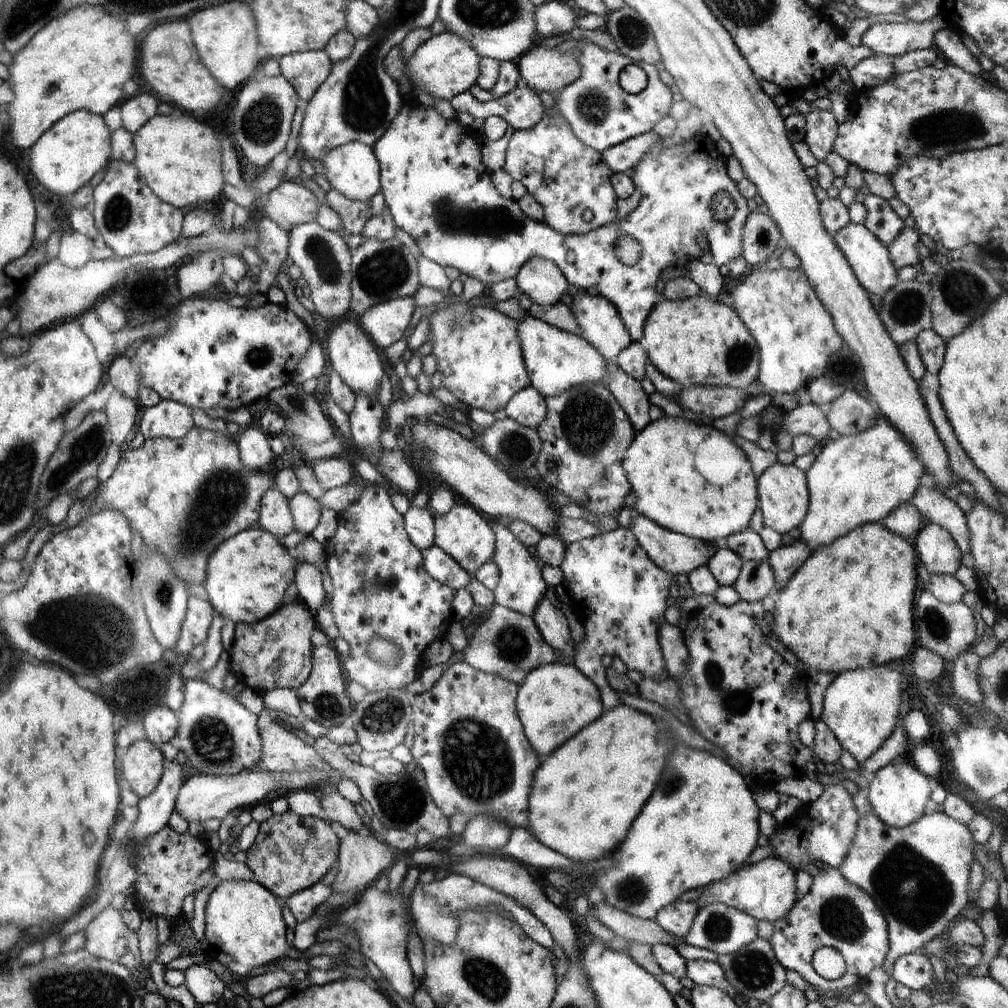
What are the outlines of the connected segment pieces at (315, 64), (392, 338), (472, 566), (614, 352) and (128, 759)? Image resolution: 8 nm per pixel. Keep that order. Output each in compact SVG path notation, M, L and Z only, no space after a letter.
M325 50L284 55L277 61L280 74L295 88L304 104L330 76L333 67L333 62Z
M414 297L394 299L368 307L360 315L359 326L378 348L388 348L398 342L410 324L414 312Z
M457 504L442 516L435 515L435 545L449 554L474 578L475 572L487 562L492 561L495 551L496 535L491 524L472 506Z
M584 290L578 291L571 298L572 314L578 323L579 334L586 339L605 358L614 360L620 352L633 343L632 337L617 311L617 308L602 295L592 296Z
M148 739L135 741L122 755L122 776L140 799L152 794L160 782L166 759Z

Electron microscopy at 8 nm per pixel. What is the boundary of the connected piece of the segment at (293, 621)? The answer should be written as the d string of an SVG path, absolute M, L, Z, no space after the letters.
M300 601L289 605L282 604L276 612L255 623L235 624L234 644L230 650L229 677L238 678L238 682L246 688L259 692L261 695L273 688L292 690L300 688L300 685L308 680L312 668L313 646L310 635L316 628L318 628L318 623L315 614Z

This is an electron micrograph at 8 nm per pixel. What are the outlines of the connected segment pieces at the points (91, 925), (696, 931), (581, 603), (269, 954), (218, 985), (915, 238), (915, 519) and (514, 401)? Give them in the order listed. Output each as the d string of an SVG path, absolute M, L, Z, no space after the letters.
M109 905L87 921L83 930L85 949L95 957L119 962L137 971L141 966L138 933L124 923L120 912Z
M714 903L698 909L685 943L706 948L718 955L727 955L750 944L757 937L757 922L753 916L724 903Z
M618 527L613 531L605 531L596 536L565 545L563 563L559 569L563 572L563 585L570 595L573 605L578 611L584 626L584 638L575 644L573 665L585 674L597 687L605 710L622 703L612 690L602 665L602 656L618 656L628 669L642 672L644 677L657 680L664 671L665 660L659 645L658 627L665 622L664 609L669 596L671 577L649 559L647 552L639 545L635 534L630 529Z
M255 879L222 881L206 902L204 924L209 944L207 956L240 978L248 978L254 968L292 956L294 951L286 941L288 929L282 919L281 904Z
M204 964L192 965L185 970L185 987L190 991L190 994L195 998L198 1006L216 1004L218 1000L228 994L228 985L222 981L209 966Z
M904 227L900 230L895 242L887 246L893 265L899 269L902 266L914 267L922 264L925 259L918 253L918 242L923 239L916 228Z
M907 502L893 508L888 516L879 520L878 523L893 532L893 534L908 538L908 536L918 534L922 530L924 527L923 522L924 518L918 512L918 509L911 502Z
M530 386L512 396L504 412L508 418L522 426L538 428L547 415L545 397Z

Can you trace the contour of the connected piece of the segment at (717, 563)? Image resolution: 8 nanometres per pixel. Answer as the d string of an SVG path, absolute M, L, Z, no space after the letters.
M720 546L711 556L707 567L720 587L732 587L739 579L744 563L738 554Z

